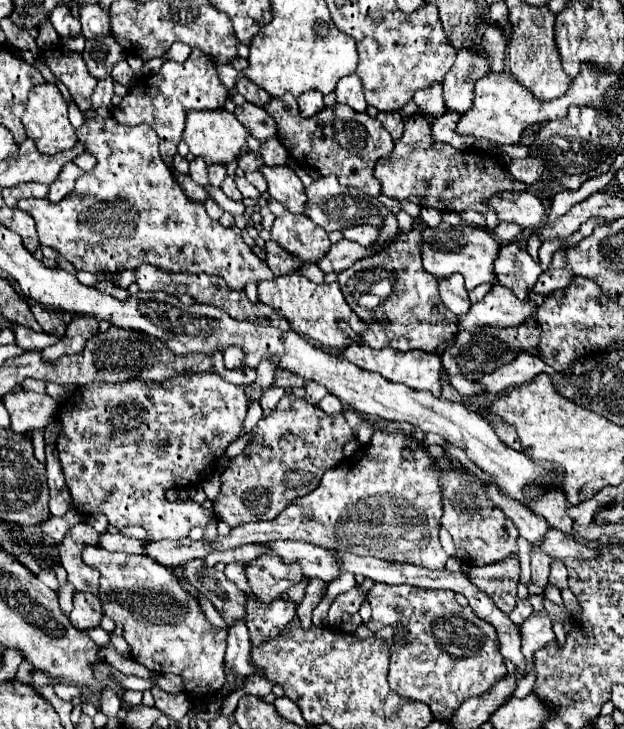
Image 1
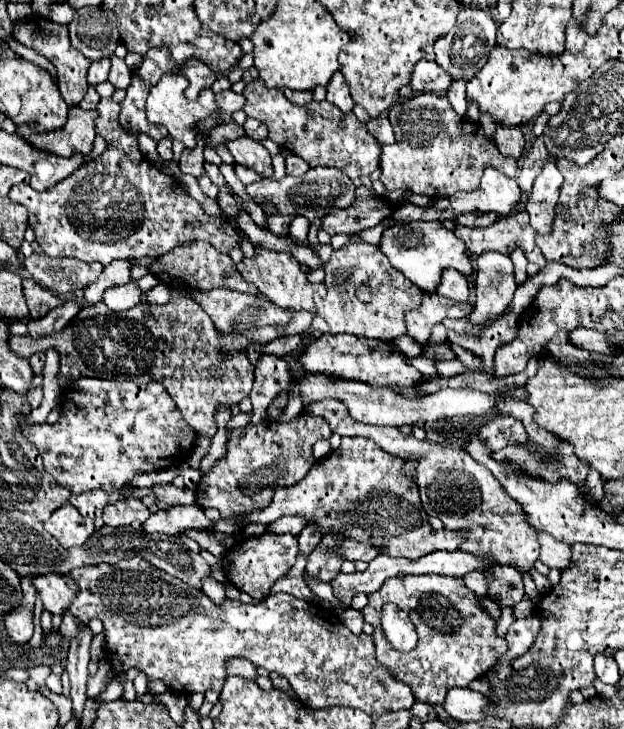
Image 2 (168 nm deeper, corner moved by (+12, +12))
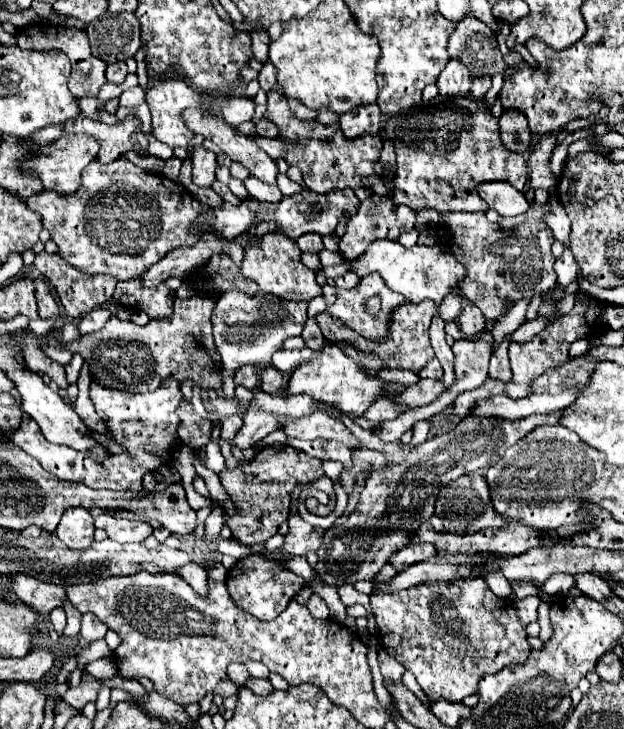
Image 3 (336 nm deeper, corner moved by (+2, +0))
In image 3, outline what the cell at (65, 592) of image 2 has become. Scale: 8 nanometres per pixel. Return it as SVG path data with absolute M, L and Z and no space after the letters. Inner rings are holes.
M14 572L12 590L20 602L32 606L38 614L50 614L54 608L60 608L66 600L66 590L62 586L36 580L24 572Z

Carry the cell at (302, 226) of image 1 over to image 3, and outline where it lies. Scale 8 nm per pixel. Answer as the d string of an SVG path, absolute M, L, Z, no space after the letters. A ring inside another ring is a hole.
M302 234L296 238L296 244L302 252L320 252L322 250L322 236L318 234Z

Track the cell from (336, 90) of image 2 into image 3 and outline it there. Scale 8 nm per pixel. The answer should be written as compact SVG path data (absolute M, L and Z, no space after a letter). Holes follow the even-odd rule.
M376 104L358 106L340 116L340 128L346 138L356 138L362 134L378 134L380 130L380 108Z

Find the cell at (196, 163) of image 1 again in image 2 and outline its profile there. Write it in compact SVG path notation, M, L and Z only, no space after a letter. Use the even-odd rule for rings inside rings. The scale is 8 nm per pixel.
M198 144L194 150L184 150L182 154L180 154L180 162L178 162L178 166L180 166L180 170L184 172L184 174L192 174L194 178L200 178L200 176L204 176L204 146L202 144Z

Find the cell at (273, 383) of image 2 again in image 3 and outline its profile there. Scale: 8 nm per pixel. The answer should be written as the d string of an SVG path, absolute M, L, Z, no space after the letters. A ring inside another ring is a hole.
M266 366L260 370L260 390L262 392L268 392L268 394L274 394L274 392L280 392L282 390L282 384L284 384L284 378L282 374L274 368L274 366Z

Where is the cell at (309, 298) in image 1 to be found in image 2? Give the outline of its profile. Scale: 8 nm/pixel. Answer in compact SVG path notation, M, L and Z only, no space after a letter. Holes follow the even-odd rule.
M256 248L256 258L254 260L244 258L236 268L242 274L242 278L248 280L250 284L254 284L264 296L268 296L268 300L272 300L274 304L280 304L280 308L292 308L292 312L308 310L314 314L316 312L314 310L314 294L325 296L327 293L323 283L308 282L306 274L300 270L298 260L286 252L272 252L266 248Z

